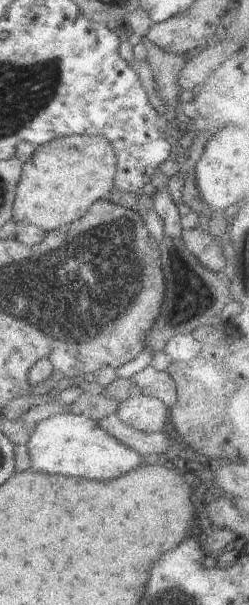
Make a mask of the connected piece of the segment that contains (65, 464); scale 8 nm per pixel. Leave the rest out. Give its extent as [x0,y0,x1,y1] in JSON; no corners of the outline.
[26,412,144,480]

